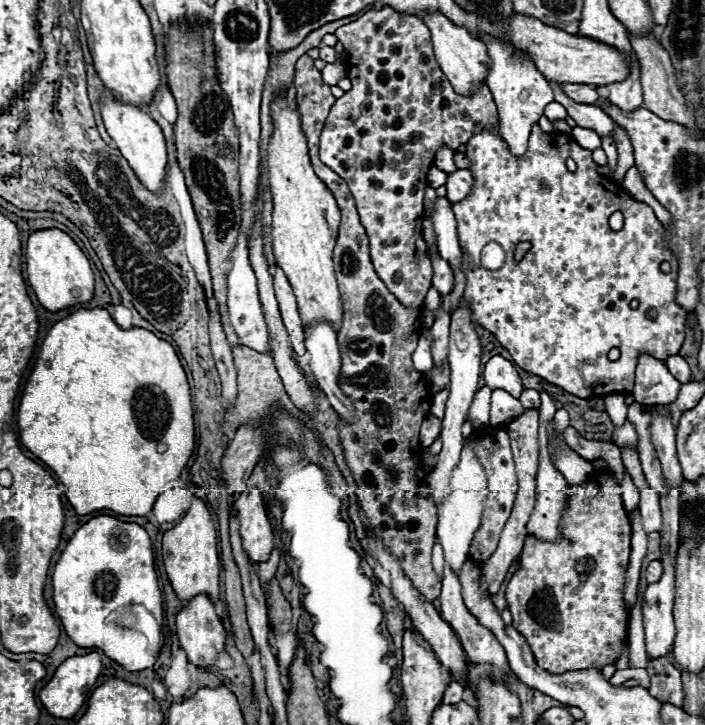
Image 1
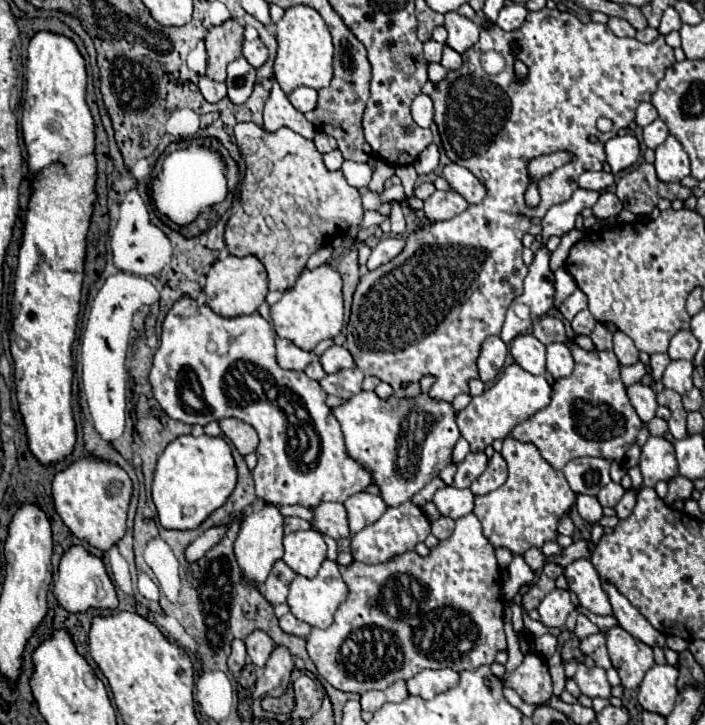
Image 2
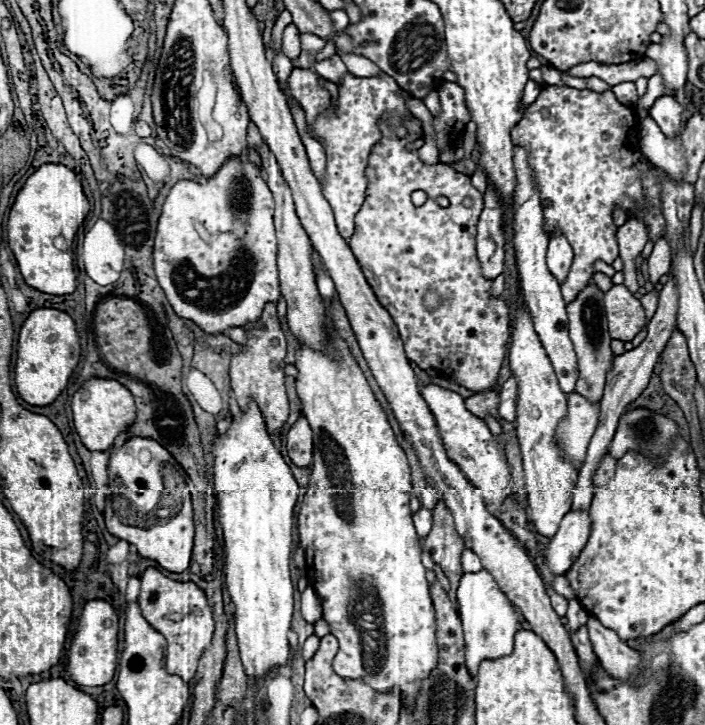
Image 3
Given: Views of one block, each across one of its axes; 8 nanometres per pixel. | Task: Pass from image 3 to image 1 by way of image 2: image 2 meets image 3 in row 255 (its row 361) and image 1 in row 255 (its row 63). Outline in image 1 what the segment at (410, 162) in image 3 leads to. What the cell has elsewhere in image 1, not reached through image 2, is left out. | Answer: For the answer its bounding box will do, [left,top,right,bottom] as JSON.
[452,124,688,398]

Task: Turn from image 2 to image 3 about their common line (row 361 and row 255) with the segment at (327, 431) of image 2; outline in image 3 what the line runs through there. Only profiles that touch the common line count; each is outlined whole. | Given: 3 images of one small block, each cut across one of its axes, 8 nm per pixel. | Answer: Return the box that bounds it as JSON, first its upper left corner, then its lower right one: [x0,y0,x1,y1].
[154,158,280,334]

